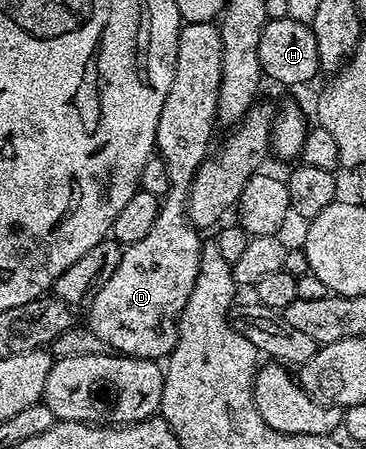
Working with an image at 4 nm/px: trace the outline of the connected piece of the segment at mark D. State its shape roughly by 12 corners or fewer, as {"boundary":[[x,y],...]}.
{"boundary":[[181,24],[154,227],[92,294],[88,328],[164,359],[194,291],[188,188],[218,129],[222,39]]}

